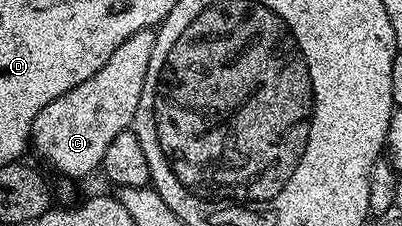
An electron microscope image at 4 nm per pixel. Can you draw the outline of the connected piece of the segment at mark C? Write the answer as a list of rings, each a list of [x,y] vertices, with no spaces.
[[[152,30],[134,32],[114,48],[114,56],[110,56],[90,80],[82,80],[82,84],[70,88],[58,96],[58,100],[50,100],[50,104],[38,112],[32,125],[30,146],[40,153],[42,161],[49,162],[58,173],[68,178],[84,178],[100,170],[100,161],[106,156],[106,148],[110,148],[110,140],[135,123],[155,39]]]

